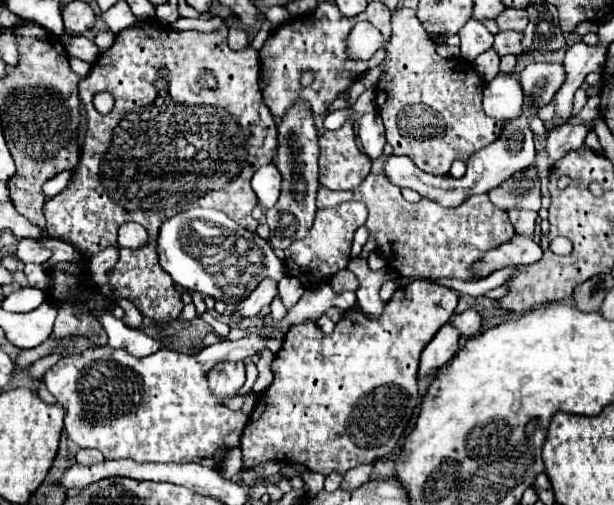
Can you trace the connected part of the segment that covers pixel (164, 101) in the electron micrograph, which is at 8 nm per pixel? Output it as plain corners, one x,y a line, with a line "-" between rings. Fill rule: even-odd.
145,20
139,26
131,26
131,28
127,28
127,30
117,34
113,46
99,56
99,60
93,64
89,76
85,80
81,80
81,84
79,84
79,98
81,98
83,108
87,110
87,120
89,120
89,128
87,128
87,136
85,136
85,146
83,146
81,160
79,160
79,166
75,170
75,176
73,176
69,188
65,192
49,198
45,202
45,206
43,206
43,212
45,212
45,218
47,218
47,232
49,232
49,236
61,236
65,242
69,242
75,248
83,250
81,254
85,256
85,254
101,252
107,246
117,246
117,242
115,242
117,240
117,228
123,222
139,222
139,224
143,224
143,228
149,234
147,244
141,246
139,250
123,250
123,248
119,248
119,262
115,264
113,274
109,274
109,282
115,288
115,294
121,296
121,298
133,300
133,304
139,308
139,312
143,316
153,318
153,320
173,320
183,310
183,302
179,298
179,292
173,288
171,276
157,264
157,252
153,252
153,244
157,244
157,228
169,216
175,216
177,212
183,212
185,208
197,206
199,202
203,202
203,206
207,206
207,208
217,208
217,210
225,212
231,220
241,224
245,230
253,232
257,228
257,224
259,224
251,216
251,210
257,204
257,196
255,196
255,192
249,186
251,184
251,176
253,176
253,172
257,168
261,168
263,164
269,164
273,160
273,156
277,154
277,124
275,124
273,114
265,106
263,96
261,96
261,88
259,88
259,52
253,50
251,46
247,46
243,50
237,50
237,52
231,50
227,46
227,28
225,28
225,24
221,24
215,32
187,30
187,32
179,32
177,34
177,32
167,32
167,28
163,28
155,20
-
101,90
107,90
107,92
111,92
115,96
115,108
113,108
111,114
105,114
105,116
99,114
95,110
93,102
91,102
93,96
97,92
101,92

